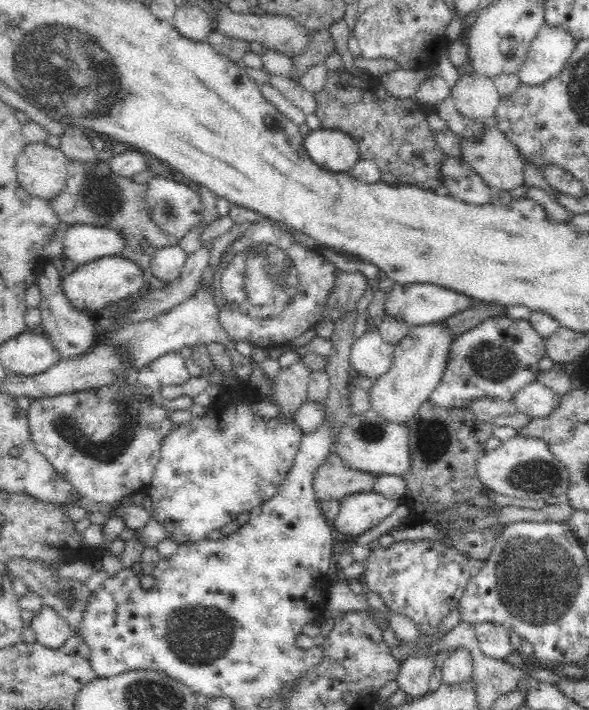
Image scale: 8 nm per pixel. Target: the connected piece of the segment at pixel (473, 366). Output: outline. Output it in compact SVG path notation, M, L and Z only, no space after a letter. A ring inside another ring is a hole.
M504 314L500 317L485 318L474 328L460 333L449 346L444 372L440 382L430 396L429 402L442 408L467 408L474 398L502 398L513 400L523 386L536 380L538 361L545 356L543 338L536 334L529 320L510 319Z

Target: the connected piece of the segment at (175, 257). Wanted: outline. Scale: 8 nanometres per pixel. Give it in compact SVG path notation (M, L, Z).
M178 245L159 248L152 257L149 273L156 284L173 281L183 269L186 252Z

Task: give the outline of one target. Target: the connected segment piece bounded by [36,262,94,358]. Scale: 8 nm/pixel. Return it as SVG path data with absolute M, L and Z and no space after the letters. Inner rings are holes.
M51 262L45 265L40 276L36 278L36 285L42 291L42 304L40 304L39 308L41 310L40 325L58 353L62 355L62 358L84 354L89 351L92 348L94 338L93 315L89 312L79 311L70 304L70 301L63 293L54 263Z

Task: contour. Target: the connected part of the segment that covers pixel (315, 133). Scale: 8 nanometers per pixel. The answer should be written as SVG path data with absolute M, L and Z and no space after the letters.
M311 130L304 138L304 146L316 164L339 174L348 172L361 160L356 141L341 130Z

